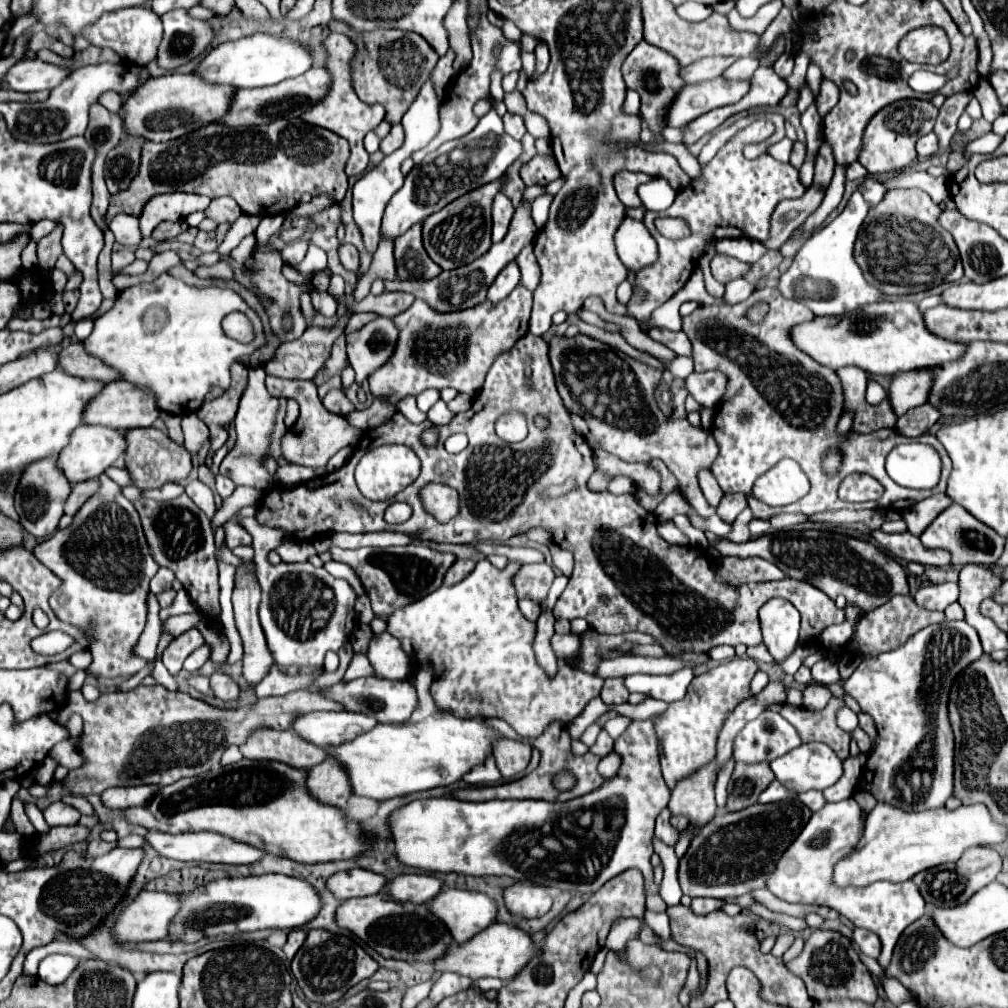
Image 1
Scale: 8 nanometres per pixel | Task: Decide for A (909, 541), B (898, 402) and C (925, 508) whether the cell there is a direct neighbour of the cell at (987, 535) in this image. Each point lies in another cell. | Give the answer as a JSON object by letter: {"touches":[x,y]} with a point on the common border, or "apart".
{"A":{"touches":[936,548]},"B":"apart","C":{"touches":[934,518]}}

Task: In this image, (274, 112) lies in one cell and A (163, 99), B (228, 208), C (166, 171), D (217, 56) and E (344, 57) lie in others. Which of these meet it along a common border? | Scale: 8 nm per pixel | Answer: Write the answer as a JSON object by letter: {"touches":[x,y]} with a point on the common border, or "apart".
{"A":{"touches":[229,106]},"B":"apart","C":{"touches":[257,125]},"D":{"touches":[275,83]},"E":{"touches":[326,92]}}

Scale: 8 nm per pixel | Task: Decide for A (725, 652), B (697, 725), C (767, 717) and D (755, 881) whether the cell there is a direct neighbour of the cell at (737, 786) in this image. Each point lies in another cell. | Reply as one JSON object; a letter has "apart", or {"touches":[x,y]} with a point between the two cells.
{"A":"apart","B":"apart","C":{"touches":[753,763]},"D":{"touches":[740,809]}}

